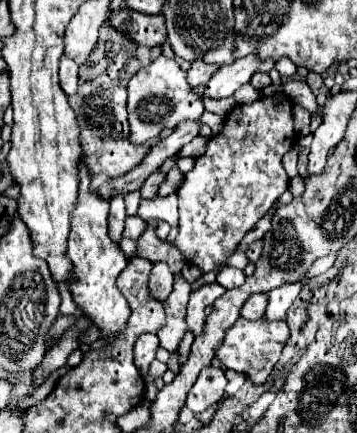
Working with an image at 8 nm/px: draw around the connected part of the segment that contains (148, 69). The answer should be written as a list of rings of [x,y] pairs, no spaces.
[[[159,56],[149,66],[139,68],[137,74],[129,80],[129,124],[131,124],[131,142],[143,144],[145,140],[159,136],[165,128],[175,128],[181,122],[197,120],[203,114],[201,96],[191,90],[187,84],[187,74],[179,68],[177,60]]]

